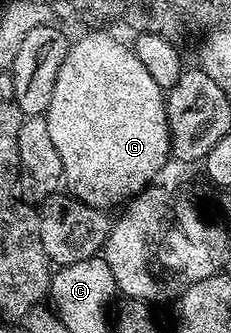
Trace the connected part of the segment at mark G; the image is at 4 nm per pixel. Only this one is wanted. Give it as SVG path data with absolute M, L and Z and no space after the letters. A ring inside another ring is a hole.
M89 31L74 38L59 77L55 77L51 105L44 113L51 141L63 160L63 183L68 194L92 207L114 209L150 186L171 159L165 97L166 92L155 85L128 42L120 43L105 31Z

